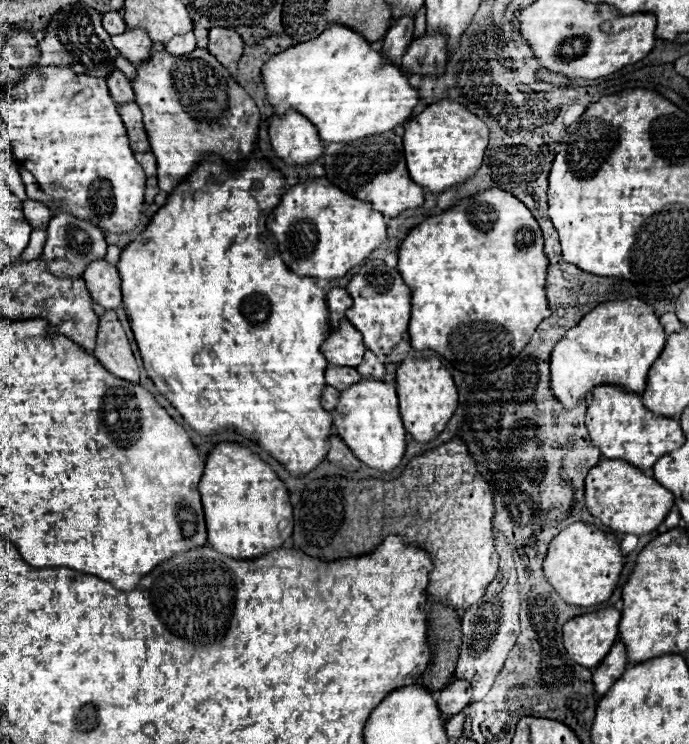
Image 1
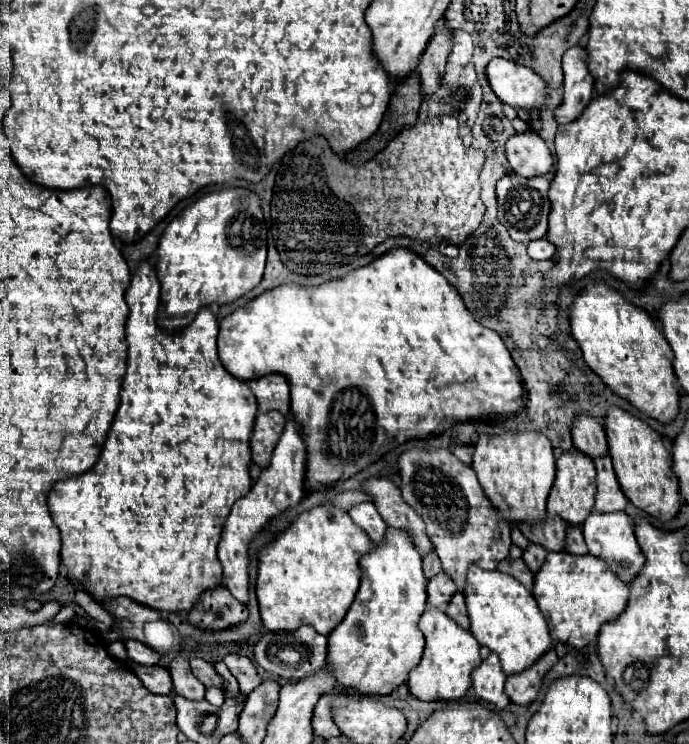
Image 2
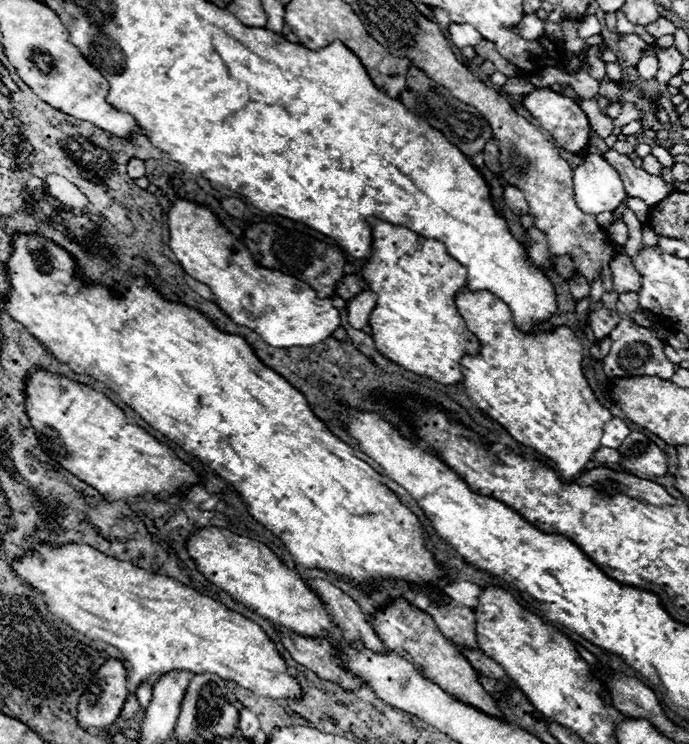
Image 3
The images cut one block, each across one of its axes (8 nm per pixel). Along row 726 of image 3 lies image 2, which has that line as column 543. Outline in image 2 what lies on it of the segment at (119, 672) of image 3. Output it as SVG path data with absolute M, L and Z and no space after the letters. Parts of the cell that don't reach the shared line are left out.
M494 58L486 66L486 78L494 94L512 108L542 110L546 106L546 84L526 66L504 58Z

